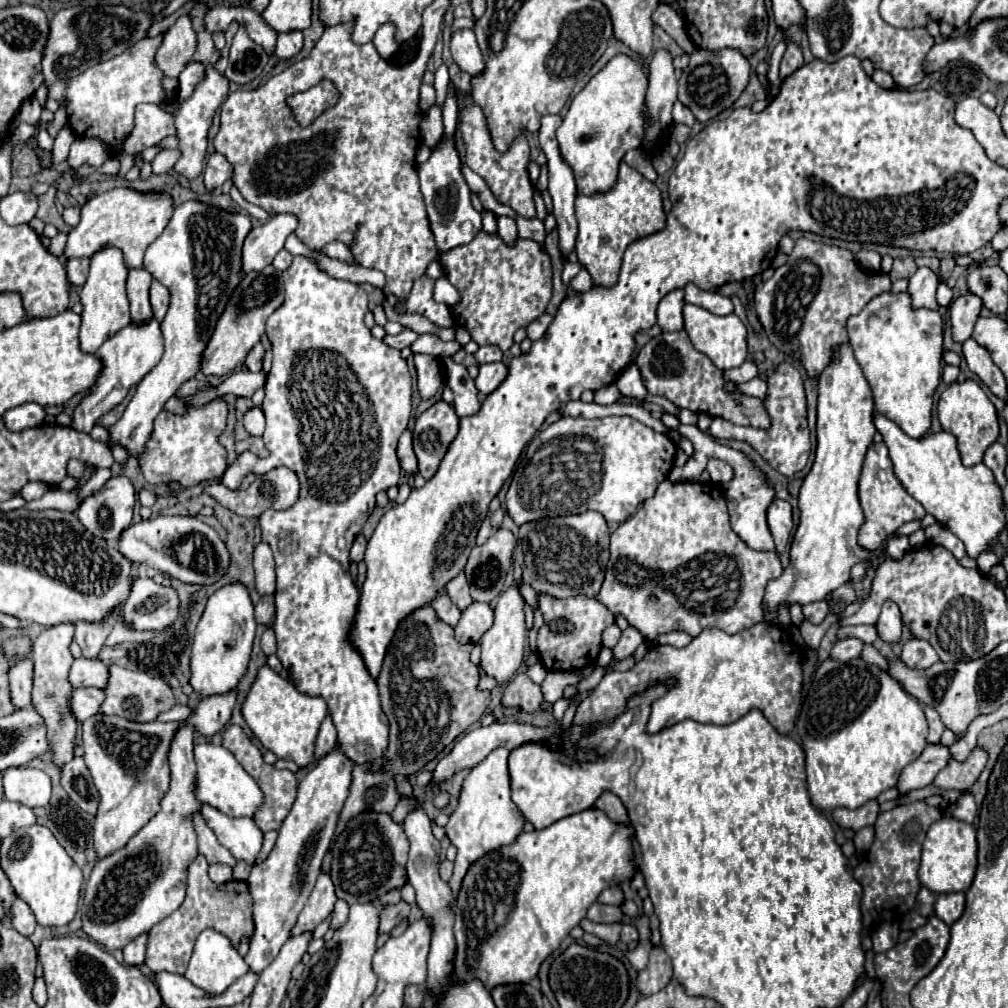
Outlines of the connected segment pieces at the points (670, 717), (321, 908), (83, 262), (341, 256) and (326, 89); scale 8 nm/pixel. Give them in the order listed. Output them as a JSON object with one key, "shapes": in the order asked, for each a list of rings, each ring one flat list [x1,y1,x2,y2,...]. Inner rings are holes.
{"shapes":[[[764,622,738,632,726,634,718,628,706,628,686,648,652,646,648,654,628,672,608,672,600,684,586,696,572,720,574,726,584,726,588,732,596,724,612,724,616,716,626,712,626,702,656,684,672,682,672,686,652,702,648,734,656,734,686,718,704,724,730,724,742,718,748,710,760,710,766,720,780,732,788,734,794,728,800,708,802,666,800,654,780,628,770,628]],[[322,872,318,876,318,882,316,882,304,910,300,912,290,936,298,936,298,934,304,934,304,932,314,932,316,926,332,914,334,902,336,902,334,884,332,884,330,876,326,872]],[[74,258,66,262,66,272,68,272,68,282,72,286,82,286,88,278,88,266,90,260,88,258]],[[330,242,330,244,322,250,322,254,330,256,330,258,336,258,336,260,342,260,342,262,346,262,346,264,356,264,356,260,352,258,352,252,350,252,342,242]],[[324,80,318,86,306,90,306,92,290,96,288,104,292,106,296,120,302,126,308,126,308,124,312,124,312,120,316,116,320,116,326,108,330,108,336,102,336,98,338,98,336,88,332,86,332,82]]]}

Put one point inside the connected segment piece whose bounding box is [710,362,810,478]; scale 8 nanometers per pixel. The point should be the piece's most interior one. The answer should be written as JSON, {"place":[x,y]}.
{"place":[785,445]}

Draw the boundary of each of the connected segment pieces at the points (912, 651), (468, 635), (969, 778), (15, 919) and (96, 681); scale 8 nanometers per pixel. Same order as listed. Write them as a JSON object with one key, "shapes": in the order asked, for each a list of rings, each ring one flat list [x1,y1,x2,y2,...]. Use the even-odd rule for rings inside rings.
{"shapes":[[[910,638,904,644,900,658,910,668,930,668,938,660,938,654,936,654,936,650,926,640]],[[472,602,464,612,460,622,456,624,456,640,466,644,466,642,478,642,482,634,492,626,494,622,494,612,490,604,480,604]],[[976,746,964,762,958,762,954,756,950,756,948,764,934,778,934,786,942,790,950,790,950,788,970,790,972,784,982,774,986,762,988,762,988,750,982,746]],[[20,898,12,906,12,928,18,930,22,936,30,936,36,928,36,918,34,918,30,906,26,902,22,902]],[[78,658,74,660,68,680,72,688,82,688,82,686,94,686,94,688,104,688,108,682,108,666,100,660,88,660,88,658]]]}

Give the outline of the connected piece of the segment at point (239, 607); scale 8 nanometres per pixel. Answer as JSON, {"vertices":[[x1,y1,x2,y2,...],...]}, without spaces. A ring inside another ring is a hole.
{"vertices":[[230,584,208,598,190,654,190,684,198,696,226,694,238,686,250,660,254,630,254,606,244,586]]}

